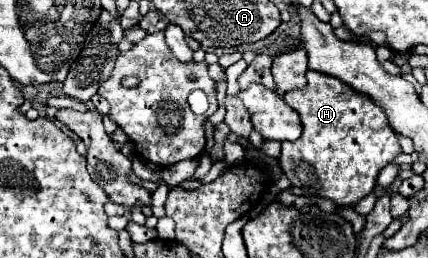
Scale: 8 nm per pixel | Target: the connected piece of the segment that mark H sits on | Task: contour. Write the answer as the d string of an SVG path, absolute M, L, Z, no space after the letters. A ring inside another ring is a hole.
M309 70L307 86L287 92L283 100L299 112L303 134L297 142L283 142L281 168L293 186L309 194L319 194L339 206L353 206L371 194L379 172L401 154L397 134L383 110L333 76Z

